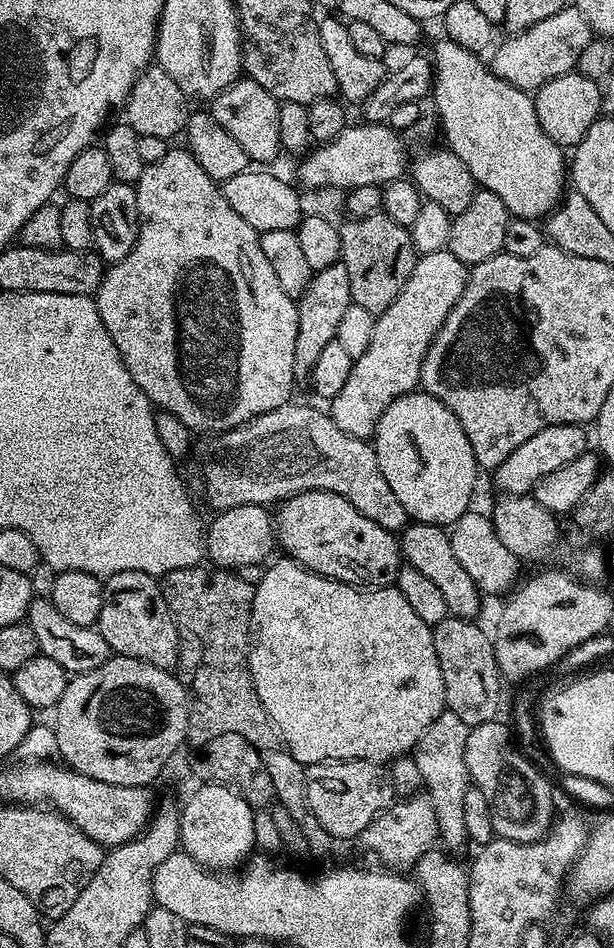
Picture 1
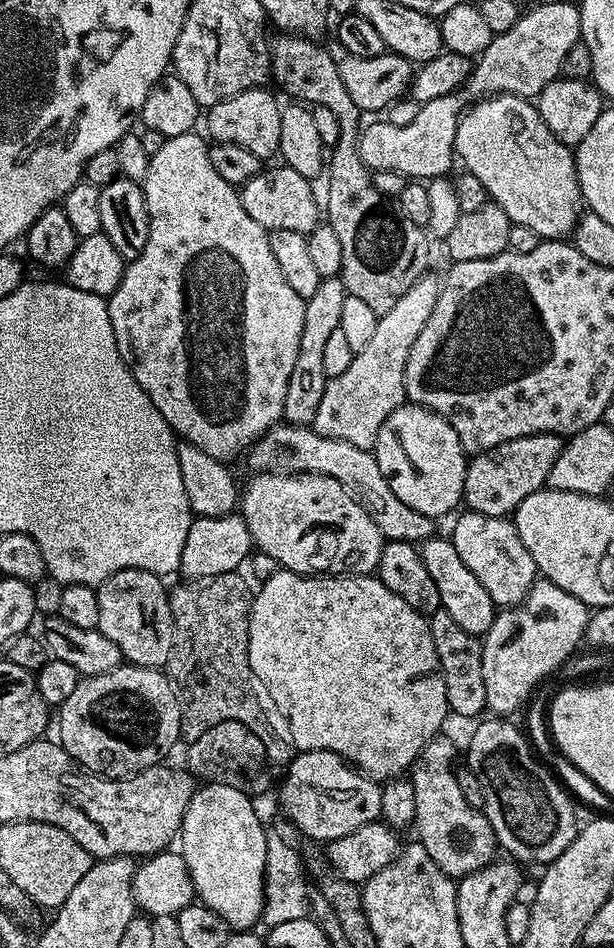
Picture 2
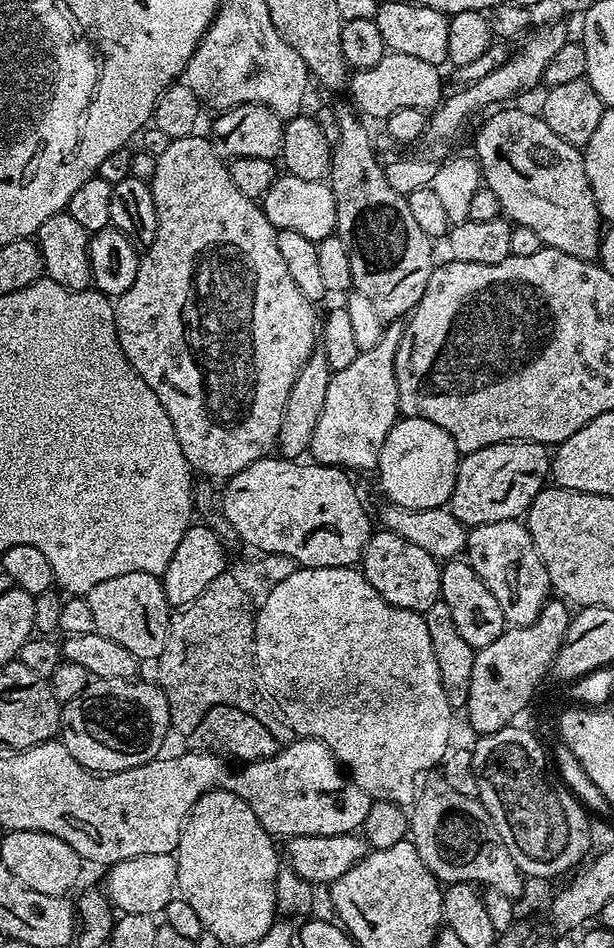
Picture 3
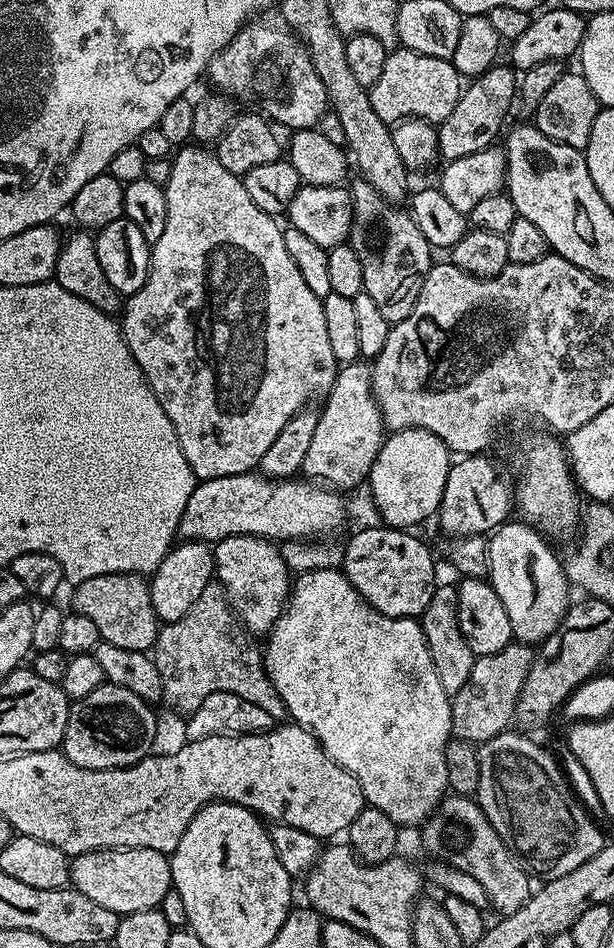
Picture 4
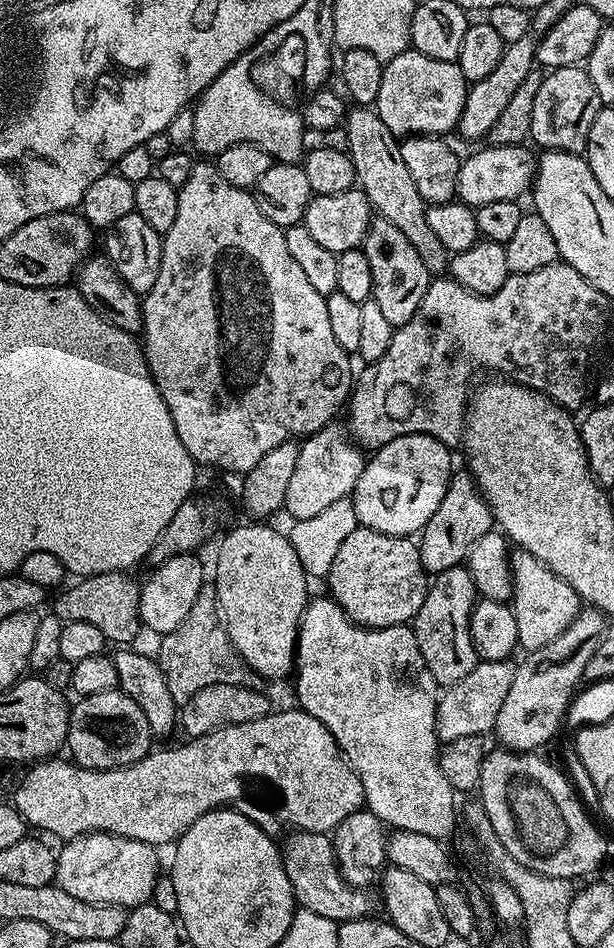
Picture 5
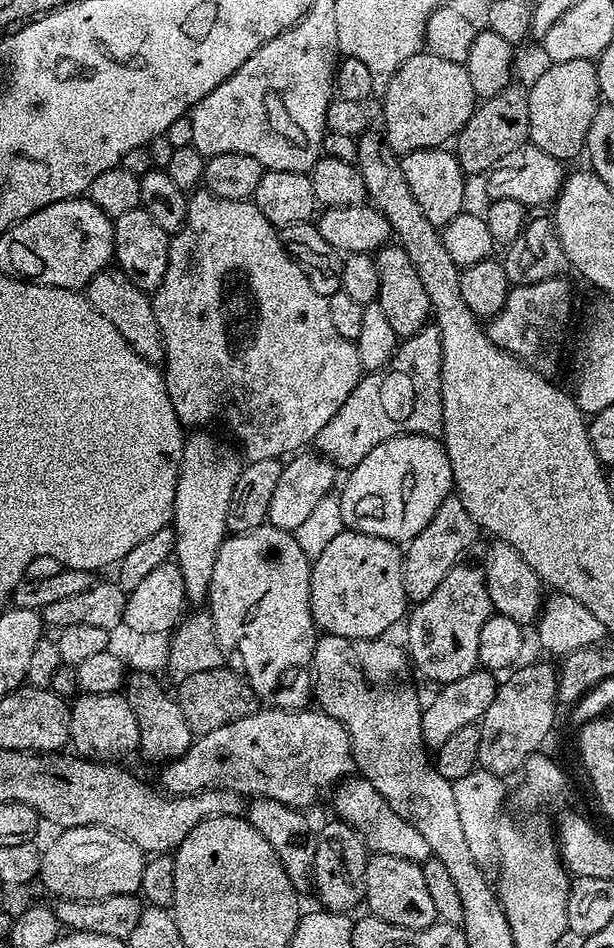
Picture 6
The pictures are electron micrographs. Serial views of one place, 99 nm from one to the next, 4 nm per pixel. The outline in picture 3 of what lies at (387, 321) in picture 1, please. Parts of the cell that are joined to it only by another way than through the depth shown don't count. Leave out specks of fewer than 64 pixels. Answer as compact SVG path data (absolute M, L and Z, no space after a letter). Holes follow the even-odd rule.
M392 322L385 327L382 338L378 338L378 346L370 346L370 350L360 352L346 370L333 372L330 386L326 390L326 402L322 406L322 418L318 418L318 426L314 426L314 438L310 456L317 464L330 464L333 468L343 468L364 472L367 468L375 469L380 462L380 451L386 442L386 434L390 434L392 427L400 416L398 402L398 382L394 374L394 358L396 348L404 333L404 324Z

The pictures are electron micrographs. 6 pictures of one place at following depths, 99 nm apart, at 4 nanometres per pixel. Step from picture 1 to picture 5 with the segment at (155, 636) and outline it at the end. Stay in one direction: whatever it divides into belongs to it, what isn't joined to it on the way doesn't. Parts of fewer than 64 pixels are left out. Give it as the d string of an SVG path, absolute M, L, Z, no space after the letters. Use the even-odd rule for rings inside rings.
M123 571L94 574L77 579L72 582L76 584L69 583L63 590L55 593L56 601L53 602L51 611L65 622L90 622L98 630L102 630L105 641L112 643L113 640L116 646L131 645L132 639L142 632L142 625L140 584L128 576L131 575Z

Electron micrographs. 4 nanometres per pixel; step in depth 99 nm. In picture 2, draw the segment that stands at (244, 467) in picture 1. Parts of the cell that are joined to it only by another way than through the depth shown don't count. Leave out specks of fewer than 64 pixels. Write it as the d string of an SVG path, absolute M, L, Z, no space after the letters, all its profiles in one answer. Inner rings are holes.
M281 422L275 424L270 431L257 440L246 453L248 464L253 473L273 472L297 476L298 474L318 474L329 476L338 482L355 498L370 514L374 526L384 535L385 541L404 540L407 544L419 545L425 540L433 539L433 517L418 514L418 510L410 510L394 490L386 482L382 470L378 470L375 455L367 448L350 446L350 442L342 442L334 438L326 438L318 434L316 429L303 424Z

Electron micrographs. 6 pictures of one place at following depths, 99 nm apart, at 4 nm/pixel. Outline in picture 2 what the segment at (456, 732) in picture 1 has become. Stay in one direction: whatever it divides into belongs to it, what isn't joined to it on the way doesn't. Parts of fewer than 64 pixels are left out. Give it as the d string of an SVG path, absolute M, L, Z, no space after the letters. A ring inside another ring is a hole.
M438 734L421 750L410 770L414 796L418 801L415 839L426 846L426 854L438 862L438 870L459 878L482 870L498 856L496 836L483 811L472 808L462 795L456 776L456 748L445 734Z

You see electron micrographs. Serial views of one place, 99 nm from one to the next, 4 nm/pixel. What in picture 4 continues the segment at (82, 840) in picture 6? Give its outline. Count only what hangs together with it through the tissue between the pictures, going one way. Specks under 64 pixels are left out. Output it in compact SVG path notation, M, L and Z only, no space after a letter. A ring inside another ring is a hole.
M104 848L101 852L87 852L75 857L70 864L70 884L86 898L98 902L98 906L106 906L106 910L114 910L121 914L159 908L162 898L173 891L172 861L167 855L158 850L145 848Z

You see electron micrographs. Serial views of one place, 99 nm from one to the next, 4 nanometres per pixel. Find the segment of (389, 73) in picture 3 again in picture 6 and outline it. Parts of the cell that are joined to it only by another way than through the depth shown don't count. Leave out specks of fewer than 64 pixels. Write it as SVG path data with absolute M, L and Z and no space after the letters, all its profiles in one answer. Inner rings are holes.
M427 50L402 62L394 78L390 78L382 100L382 135L397 154L413 152L419 148L438 148L455 141L466 122L470 122L472 111L478 103L474 86L470 86L470 74L464 66L458 62L446 62L446 58L438 58Z

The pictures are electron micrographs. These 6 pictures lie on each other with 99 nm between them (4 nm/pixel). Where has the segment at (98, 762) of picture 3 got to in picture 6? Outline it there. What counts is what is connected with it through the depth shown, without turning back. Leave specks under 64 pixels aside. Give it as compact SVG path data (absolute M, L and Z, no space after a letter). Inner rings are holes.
M80 694L70 704L70 730L68 738L79 755L97 762L120 762L123 756L134 753L140 746L138 718L123 695Z

